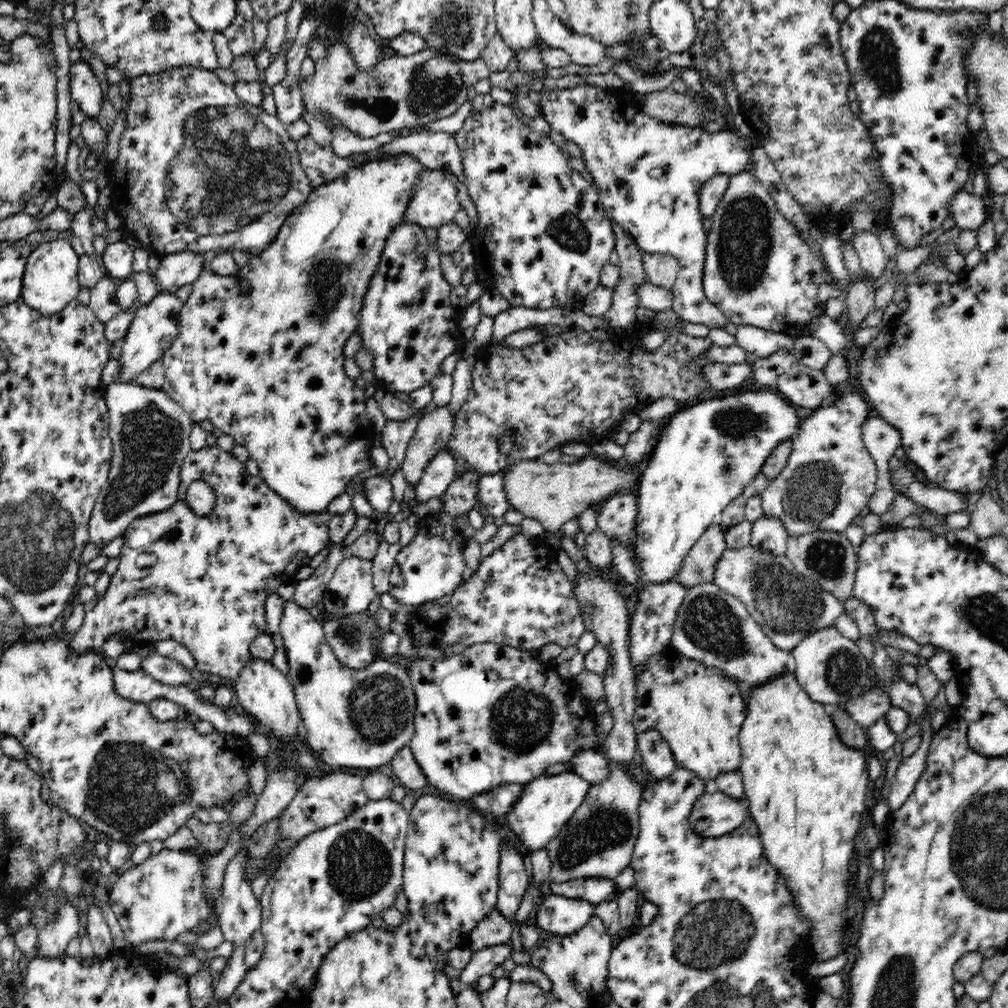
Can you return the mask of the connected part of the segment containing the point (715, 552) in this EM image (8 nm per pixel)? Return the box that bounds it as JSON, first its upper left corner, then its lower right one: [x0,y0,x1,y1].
[667,521,726,589]

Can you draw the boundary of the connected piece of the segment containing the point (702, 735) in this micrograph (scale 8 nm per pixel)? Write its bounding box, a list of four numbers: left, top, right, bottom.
[636,647,745,782]

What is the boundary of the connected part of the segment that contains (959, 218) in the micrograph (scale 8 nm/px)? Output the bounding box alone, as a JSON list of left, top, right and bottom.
[948,190,991,231]

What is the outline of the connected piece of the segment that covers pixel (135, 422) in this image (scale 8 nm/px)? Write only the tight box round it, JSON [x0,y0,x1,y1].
[88,382,191,546]

